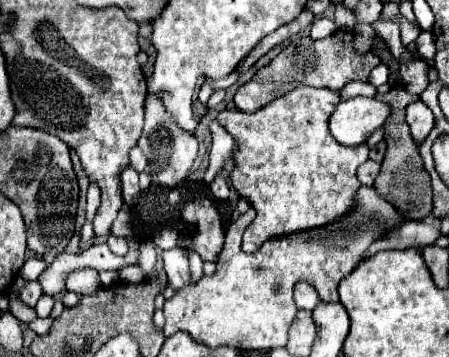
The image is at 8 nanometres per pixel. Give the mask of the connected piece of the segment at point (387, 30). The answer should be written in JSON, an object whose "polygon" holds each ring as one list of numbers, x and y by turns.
{"polygon":[[377,20,377,22,373,22,373,28,375,28,375,34,381,36,387,42,387,46,391,48,391,54,395,56,395,60,401,62,405,46,399,38,399,26,395,26,395,22,379,22]]}

